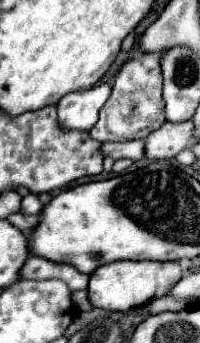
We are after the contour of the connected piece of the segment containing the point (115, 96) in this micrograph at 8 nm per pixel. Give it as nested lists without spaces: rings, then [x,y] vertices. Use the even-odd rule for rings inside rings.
[[[163,51],[159,53],[141,53],[135,59],[129,59],[121,71],[115,77],[113,93],[103,105],[99,113],[99,121],[89,131],[93,139],[107,143],[107,141],[131,141],[131,139],[145,139],[149,133],[159,129],[165,121],[163,111],[163,99],[161,99],[161,85],[163,75],[159,69],[159,57],[163,57]]]

